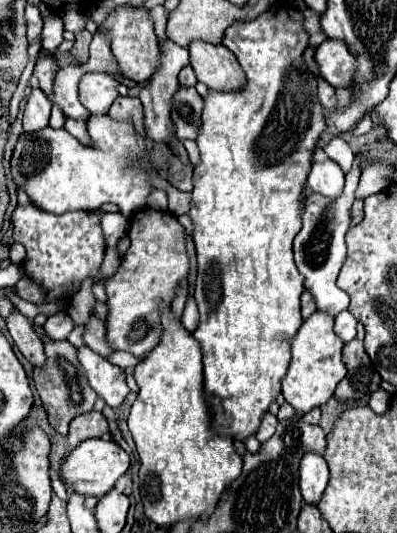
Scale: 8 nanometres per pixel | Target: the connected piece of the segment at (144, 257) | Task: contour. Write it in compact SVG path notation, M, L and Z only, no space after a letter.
M145 208L131 218L129 224L131 246L123 256L119 270L105 280L107 292L107 322L105 340L119 352L129 352L137 358L145 356L161 336L159 300L173 300L181 278L187 278L189 258L185 252L185 228L169 212Z

